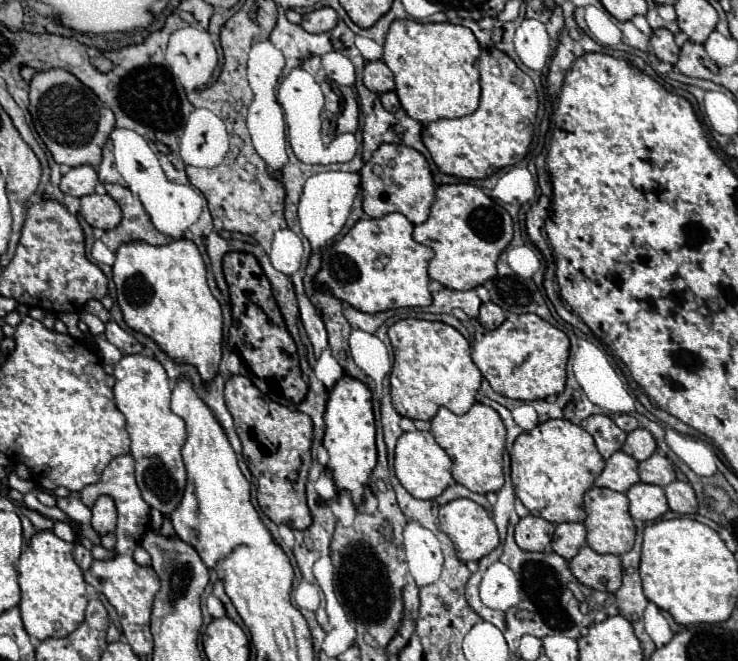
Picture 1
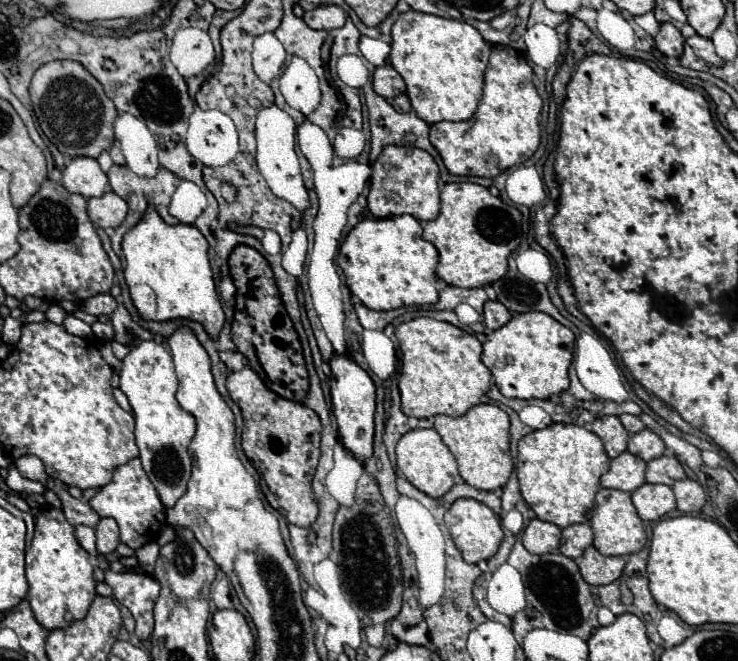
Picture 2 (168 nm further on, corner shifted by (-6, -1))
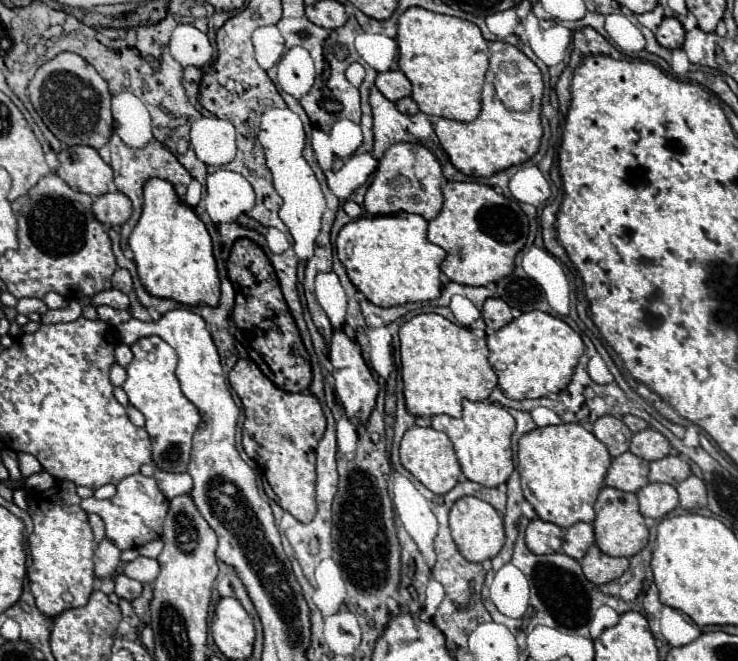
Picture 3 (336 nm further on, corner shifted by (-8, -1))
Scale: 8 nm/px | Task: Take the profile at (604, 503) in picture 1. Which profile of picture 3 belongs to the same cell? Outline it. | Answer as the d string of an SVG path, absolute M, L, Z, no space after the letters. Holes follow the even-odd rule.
M603 487L601 493L599 493L599 499L595 503L595 513L597 513L597 517L593 521L595 543L607 555L631 557L631 555L639 553L647 545L649 531L647 531L643 515L639 513L639 503L637 503L637 495L635 493Z

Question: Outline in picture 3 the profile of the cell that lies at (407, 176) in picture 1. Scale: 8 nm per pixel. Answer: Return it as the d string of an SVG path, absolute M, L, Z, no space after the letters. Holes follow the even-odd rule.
M395 143L381 157L375 177L365 193L363 205L369 215L391 215L407 211L417 213L429 221L435 219L443 207L443 183L445 177L441 173L441 165L427 147L419 143Z

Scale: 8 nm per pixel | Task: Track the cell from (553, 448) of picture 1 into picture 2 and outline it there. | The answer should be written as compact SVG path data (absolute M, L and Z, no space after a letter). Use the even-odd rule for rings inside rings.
M553 423L545 429L531 431L518 442L515 471L521 495L541 521L555 523L561 529L589 521L587 515L607 467L609 455L603 449L603 441L593 431L573 423Z

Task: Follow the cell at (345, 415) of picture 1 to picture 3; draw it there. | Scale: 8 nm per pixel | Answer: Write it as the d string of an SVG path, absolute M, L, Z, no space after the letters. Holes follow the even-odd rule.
M333 329L331 341L329 341L329 359L333 363L333 379L335 379L335 393L339 395L347 417L353 425L363 425L369 417L369 413L375 407L375 397L379 393L379 385L375 381L375 377L371 375L361 349L357 347L357 343L343 331L343 329Z

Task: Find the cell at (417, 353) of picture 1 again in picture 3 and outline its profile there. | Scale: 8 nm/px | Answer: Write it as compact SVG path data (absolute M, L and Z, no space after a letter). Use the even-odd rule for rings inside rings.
M423 313L415 315L411 321L407 321L399 329L399 339L401 339L401 375L403 375L403 395L407 403L407 411L415 417L435 417L435 415L449 415L449 417L461 417L461 401L485 401L493 387L497 385L497 375L491 369L487 357L489 357L489 347L483 337L477 337L473 331L467 327L459 327L451 323L449 319L443 319L437 313Z

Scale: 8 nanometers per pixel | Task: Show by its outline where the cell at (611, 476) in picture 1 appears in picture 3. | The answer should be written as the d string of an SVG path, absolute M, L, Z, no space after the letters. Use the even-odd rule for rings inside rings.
M627 451L613 459L605 477L605 485L635 493L649 483L647 475L649 475L649 463Z

